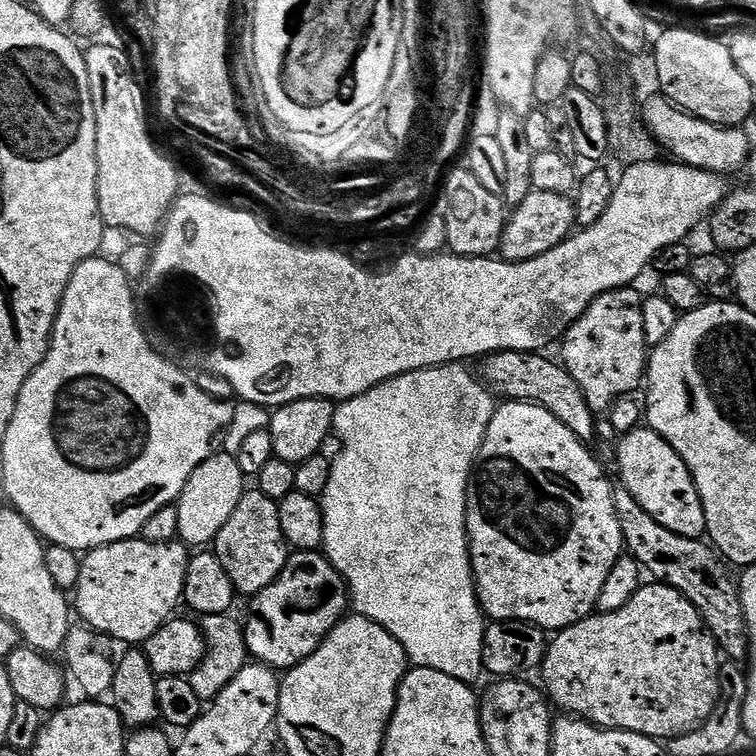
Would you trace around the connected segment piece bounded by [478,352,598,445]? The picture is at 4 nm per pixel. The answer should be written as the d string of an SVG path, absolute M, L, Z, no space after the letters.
M493 352L479 361L478 376L485 388L493 396L504 402L518 404L540 404L566 430L570 430L582 443L591 445L596 436L597 413L590 410L590 402L586 402L586 394L582 394L582 386L570 378L563 363L554 361L548 354L539 352Z

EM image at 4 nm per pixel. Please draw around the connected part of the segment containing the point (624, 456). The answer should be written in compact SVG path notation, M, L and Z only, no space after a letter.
M641 426L632 432L625 432L619 437L620 445L616 448L616 464L620 467L619 483L666 530L674 530L674 534L686 538L700 538L706 532L706 514L702 510L702 502L698 490L694 486L694 478L678 458L674 446L666 442L653 428Z

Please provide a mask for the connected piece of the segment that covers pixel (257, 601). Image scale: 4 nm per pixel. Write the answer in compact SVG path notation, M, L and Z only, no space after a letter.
M319 551L297 552L289 555L286 566L266 590L251 597L246 620L246 646L253 661L269 668L287 670L301 664L338 626L350 608L348 585Z

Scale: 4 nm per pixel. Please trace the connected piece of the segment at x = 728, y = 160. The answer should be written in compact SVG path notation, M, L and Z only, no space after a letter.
M655 94L642 104L642 124L652 131L652 136L670 152L679 163L689 164L691 168L729 174L735 168L743 169L748 163L750 145L743 127L723 128L698 119L682 111L677 104L667 100L662 94Z

